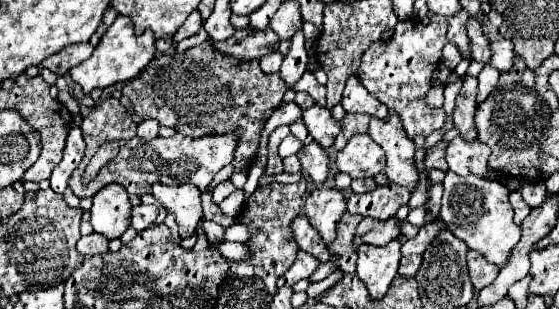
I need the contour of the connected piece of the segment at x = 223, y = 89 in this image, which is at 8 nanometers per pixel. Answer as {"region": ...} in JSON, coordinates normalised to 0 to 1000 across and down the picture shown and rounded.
{"region":[[[367,133],[356,152],[331,172],[299,165],[281,172],[267,210],[216,288],[238,333],[242,372],[252,385],[277,379],[284,405],[309,411],[324,437],[367,443],[367,437],[420,437],[424,482],[417,540],[424,560],[445,560],[456,515],[463,437],[474,392],[503,340],[513,294],[499,236],[478,243],[467,230],[463,197],[424,197],[399,178]]]}

